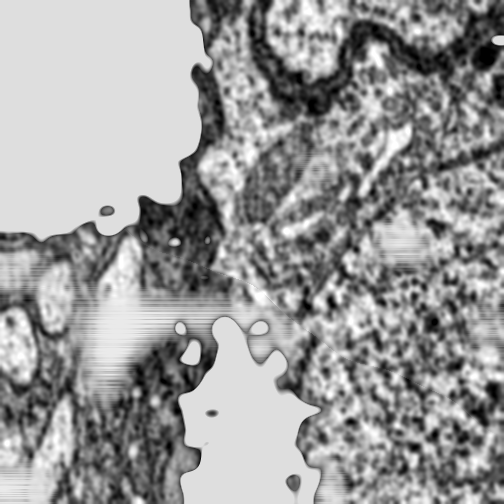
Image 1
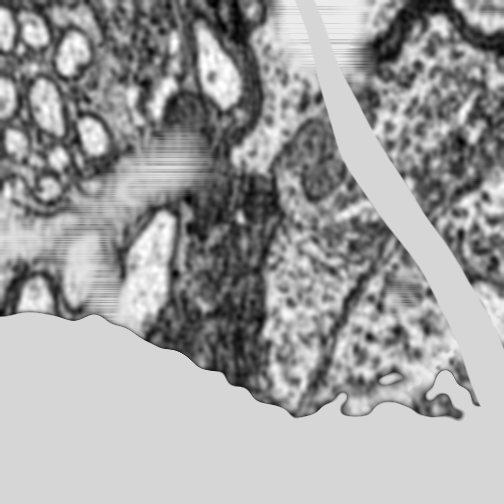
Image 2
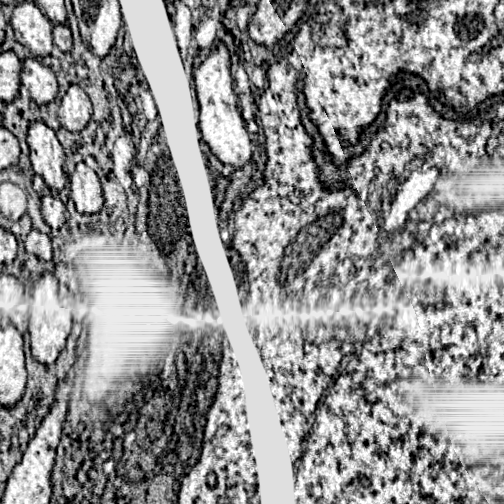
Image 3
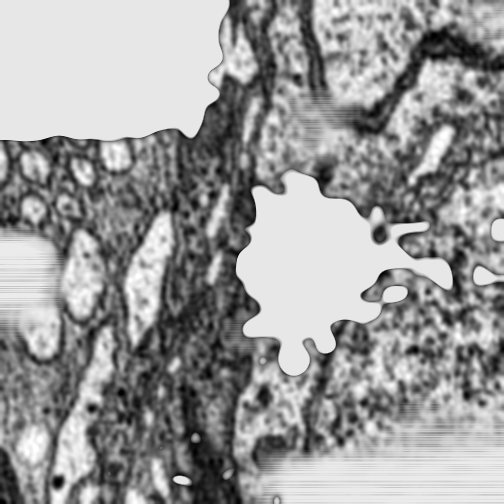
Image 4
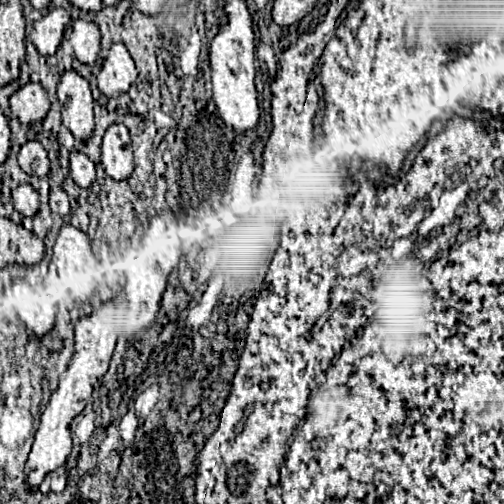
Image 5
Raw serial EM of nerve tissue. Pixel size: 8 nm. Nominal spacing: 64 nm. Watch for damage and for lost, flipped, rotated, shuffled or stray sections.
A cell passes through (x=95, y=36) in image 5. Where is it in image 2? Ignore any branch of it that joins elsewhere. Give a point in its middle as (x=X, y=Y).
(x=35, y=31)

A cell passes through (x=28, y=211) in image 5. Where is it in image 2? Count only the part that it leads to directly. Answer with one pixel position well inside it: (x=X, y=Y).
(x=13, y=189)

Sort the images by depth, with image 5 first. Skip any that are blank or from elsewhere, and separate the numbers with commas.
5, 4, 3, 1, 2

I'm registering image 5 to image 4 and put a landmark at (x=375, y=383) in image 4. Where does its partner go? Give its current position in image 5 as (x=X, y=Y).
(x=357, y=423)

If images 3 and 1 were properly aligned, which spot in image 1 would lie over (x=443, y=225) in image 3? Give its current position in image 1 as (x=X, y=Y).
(x=420, y=183)

